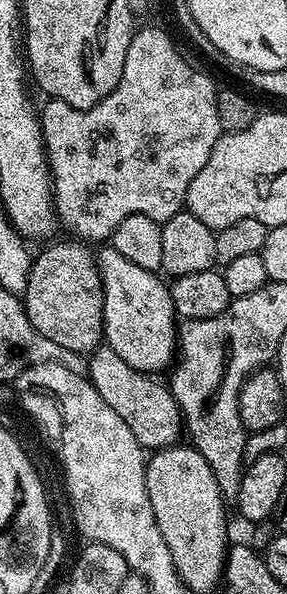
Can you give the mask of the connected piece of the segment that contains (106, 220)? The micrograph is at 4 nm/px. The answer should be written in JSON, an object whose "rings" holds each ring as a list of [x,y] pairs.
{"rings":[[[144,27],[133,34],[132,40],[130,41],[130,49],[126,53],[126,65],[122,69],[122,77],[118,81],[118,85],[112,92],[110,92],[107,97],[101,101],[98,105],[94,105],[90,109],[74,109],[74,105],[66,105],[66,101],[61,99],[48,99],[45,102],[45,107],[41,106],[39,108],[38,114],[40,116],[40,128],[44,133],[44,152],[48,155],[48,169],[52,172],[52,197],[56,200],[56,213],[61,224],[64,223],[73,231],[73,236],[79,237],[84,241],[92,241],[88,239],[104,239],[100,241],[111,240],[114,229],[118,229],[118,225],[122,225],[122,221],[126,221],[126,217],[131,215],[145,215],[150,217],[155,223],[163,225],[170,217],[174,217],[174,213],[178,213],[185,206],[186,200],[188,198],[188,190],[190,189],[190,181],[194,181],[194,177],[198,177],[198,172],[202,170],[202,165],[206,165],[206,161],[210,161],[210,153],[214,149],[214,145],[219,141],[222,134],[220,129],[220,122],[218,121],[218,101],[216,100],[216,92],[218,90],[217,84],[212,84],[212,79],[208,75],[203,75],[196,67],[191,67],[186,60],[180,56],[180,51],[178,48],[172,44],[172,39],[163,31],[160,27]]]}

